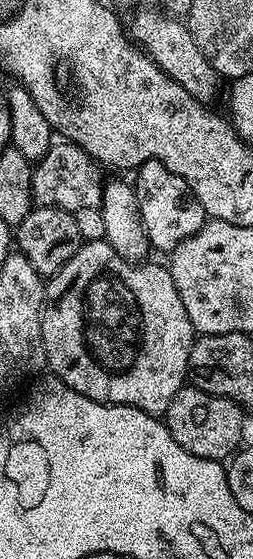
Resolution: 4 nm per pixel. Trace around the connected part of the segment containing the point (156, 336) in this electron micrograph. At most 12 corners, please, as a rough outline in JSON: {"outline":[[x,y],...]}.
{"outline":[[106,240],[46,281],[46,367],[166,413],[195,328],[170,271]]}

